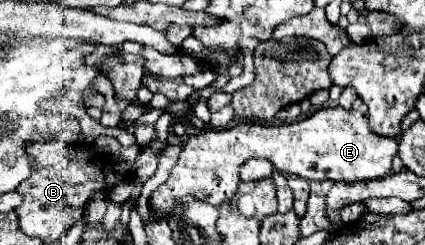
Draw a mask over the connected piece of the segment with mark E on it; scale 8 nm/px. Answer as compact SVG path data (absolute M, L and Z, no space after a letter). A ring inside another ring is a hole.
M329 106L321 108L309 118L295 122L295 124L281 124L281 126L263 126L263 124L237 124L229 130L207 130L197 136L189 136L189 142L181 150L181 158L177 160L171 178L161 184L153 192L153 208L157 216L167 218L171 208L175 208L177 198L195 196L199 200L207 200L215 206L221 206L223 202L231 200L231 196L237 192L239 184L239 168L251 160L251 158L265 158L269 160L277 170L289 176L301 176L307 180L333 180L333 182L351 182L351 180L373 180L387 176L391 172L391 160L397 156L397 138L387 138L375 134L369 124L367 116L359 110L345 110L341 106Z

